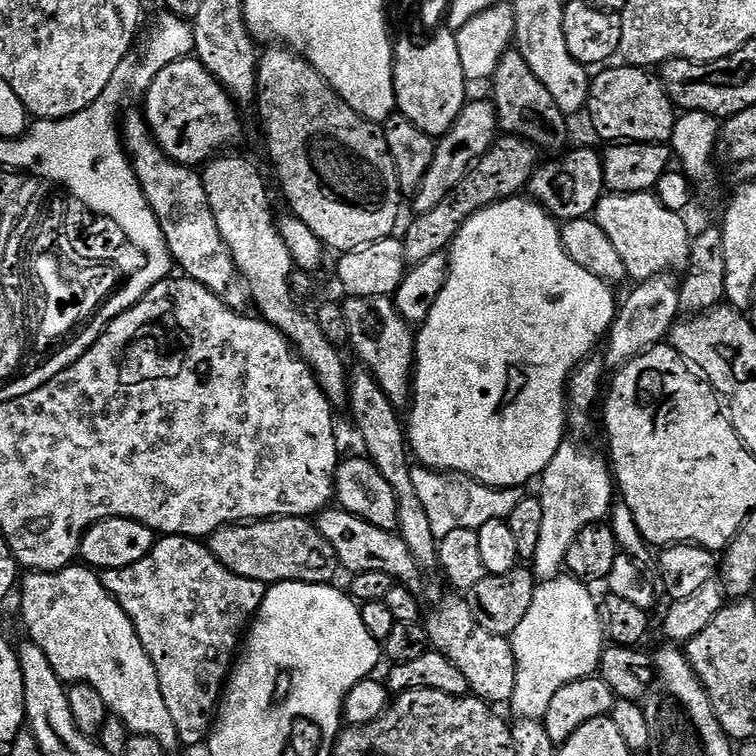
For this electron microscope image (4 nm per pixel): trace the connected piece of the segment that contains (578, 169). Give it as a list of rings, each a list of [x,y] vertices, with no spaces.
[[[580,148],[577,152],[570,152],[553,159],[556,160],[553,164],[541,163],[526,189],[527,195],[541,204],[548,215],[557,222],[591,217],[598,202],[606,194],[601,153],[592,148]]]

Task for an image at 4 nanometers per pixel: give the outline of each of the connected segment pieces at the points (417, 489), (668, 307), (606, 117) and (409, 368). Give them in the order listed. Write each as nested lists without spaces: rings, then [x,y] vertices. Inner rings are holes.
[[[423,466],[413,467],[412,481],[414,494],[418,494],[418,502],[422,502],[426,518],[430,518],[430,530],[434,530],[438,538],[453,530],[479,530],[486,526],[486,522],[507,520],[510,514],[514,514],[522,498],[519,488],[491,488],[457,472],[433,472],[431,468]]]
[[[671,275],[654,276],[637,283],[635,287],[636,289],[625,300],[623,297],[622,303],[617,307],[612,327],[609,328],[606,337],[606,345],[608,344],[606,364],[612,370],[623,368],[635,356],[641,356],[644,352],[655,348],[657,344],[665,343],[681,315],[680,289]]]
[[[605,67],[591,77],[588,86],[586,116],[592,119],[592,128],[604,142],[631,142],[633,144],[668,144],[678,119],[664,82],[647,68]]]
[[[348,296],[345,301],[342,307],[346,314],[350,348],[356,351],[357,358],[364,363],[361,365],[374,377],[378,386],[382,386],[382,394],[386,394],[388,401],[397,406],[407,405],[416,363],[416,337],[413,325],[406,324],[400,319],[392,296]]]

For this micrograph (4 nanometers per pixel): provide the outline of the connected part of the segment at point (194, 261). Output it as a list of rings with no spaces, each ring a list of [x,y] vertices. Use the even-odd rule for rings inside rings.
[[[139,111],[122,120],[122,143],[134,174],[142,186],[142,194],[154,210],[162,234],[168,243],[175,267],[185,277],[197,280],[210,290],[230,310],[238,313],[249,307],[250,293],[228,247],[218,234],[218,222],[214,222],[214,210],[210,210],[210,198],[206,198],[204,177],[195,167],[175,164],[158,146],[148,129],[148,122]],[[125,119],[125,120],[124,120]]]

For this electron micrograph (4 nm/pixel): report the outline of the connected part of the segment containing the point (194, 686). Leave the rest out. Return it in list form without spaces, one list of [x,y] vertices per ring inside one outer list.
[[[191,536],[157,539],[150,554],[134,562],[134,566],[105,568],[99,577],[130,622],[134,622],[134,630],[146,654],[150,654],[150,662],[154,662],[158,686],[162,686],[162,702],[166,702],[166,710],[170,710],[170,719],[174,722],[180,744],[203,745],[214,727],[222,689],[234,667],[234,657],[241,647],[250,618],[255,617],[264,600],[266,586],[226,570],[222,562],[213,558],[207,546]]]

